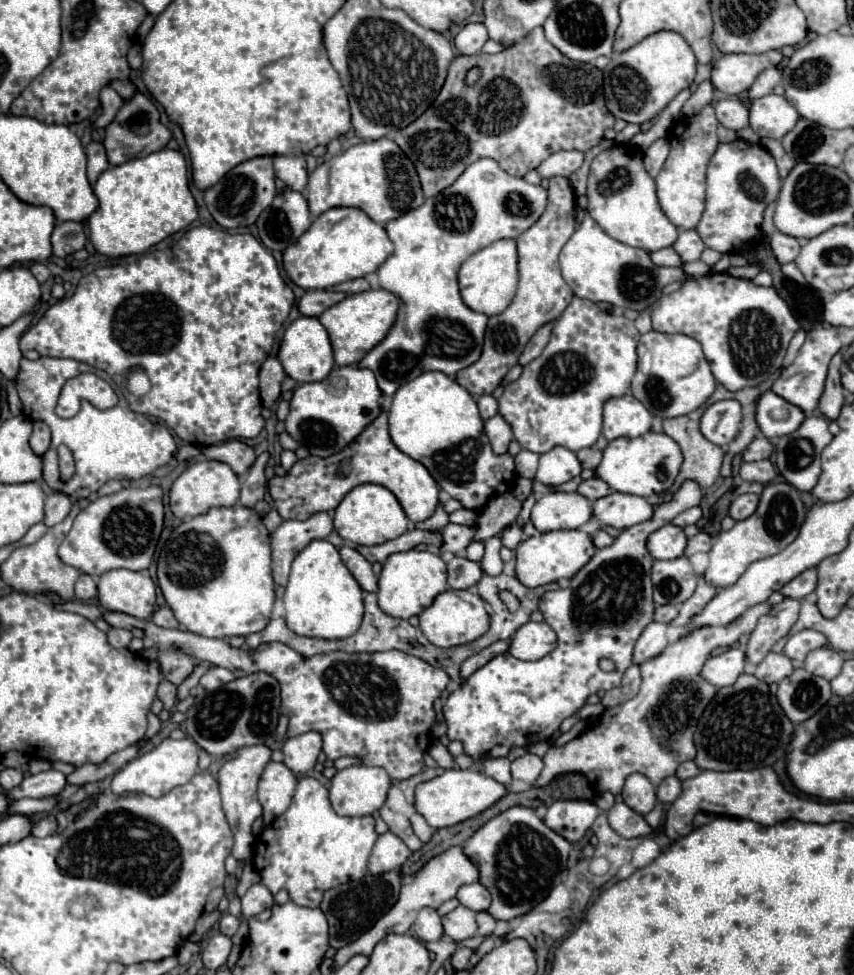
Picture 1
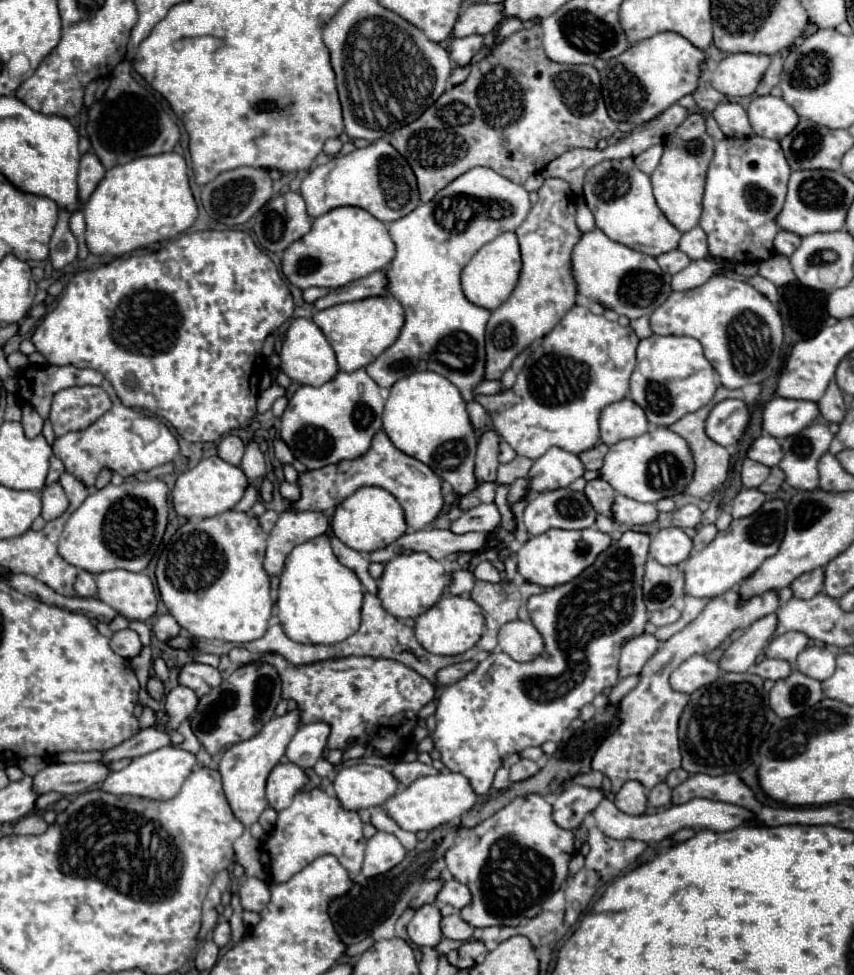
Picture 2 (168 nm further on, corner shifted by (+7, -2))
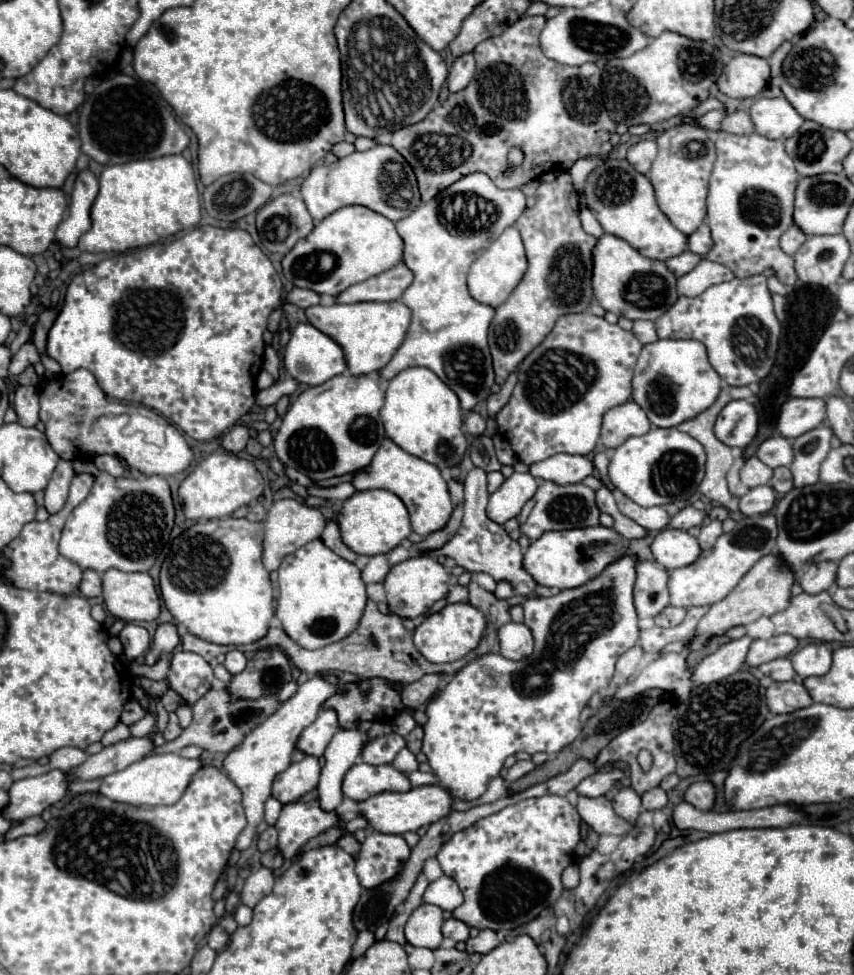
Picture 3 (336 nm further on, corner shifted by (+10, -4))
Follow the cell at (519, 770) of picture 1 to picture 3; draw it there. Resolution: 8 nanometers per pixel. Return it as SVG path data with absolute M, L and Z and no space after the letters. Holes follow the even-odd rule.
M516 761L510 769L508 769L508 781L516 781L516 779L520 779L520 777L524 777L526 773L530 773L530 771L534 771L536 769L536 765L532 763L532 761Z

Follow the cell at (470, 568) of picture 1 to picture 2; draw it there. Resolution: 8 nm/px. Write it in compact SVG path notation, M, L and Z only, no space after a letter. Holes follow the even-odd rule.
M459 569L459 571L455 571L455 573L453 573L451 585L449 585L449 593L451 593L451 595L471 593L473 585L475 585L473 573L471 573L471 571L465 571L465 569Z

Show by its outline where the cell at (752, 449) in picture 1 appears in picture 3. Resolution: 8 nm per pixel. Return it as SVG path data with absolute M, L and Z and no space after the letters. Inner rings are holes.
M770 437L766 439L758 451L756 457L766 463L768 467L780 467L780 465L790 465L794 455L792 455L792 445L786 437Z

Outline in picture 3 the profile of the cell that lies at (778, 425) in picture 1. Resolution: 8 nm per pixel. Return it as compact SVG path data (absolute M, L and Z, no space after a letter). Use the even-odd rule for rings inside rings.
M790 397L778 415L776 429L782 437L794 439L802 433L818 427L826 419L826 405L824 399L796 399Z

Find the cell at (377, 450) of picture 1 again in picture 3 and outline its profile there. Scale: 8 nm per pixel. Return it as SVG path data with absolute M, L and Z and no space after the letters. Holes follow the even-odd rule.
M384 439L380 449L376 451L372 463L360 471L354 473L352 485L356 491L368 491L368 489L386 489L392 491L402 499L410 513L410 523L418 535L428 535L432 531L438 531L446 525L446 519L450 519L452 501L448 495L448 485L442 479L438 467L432 463L426 463L406 451L402 451L394 441Z

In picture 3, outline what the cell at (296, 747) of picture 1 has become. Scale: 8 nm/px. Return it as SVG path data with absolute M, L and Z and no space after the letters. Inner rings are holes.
M326 709L318 715L318 719L308 725L302 735L296 741L296 749L302 751L304 755L312 755L312 757L322 757L326 745L330 743L330 739L334 737L334 733L338 731L338 719L334 715L334 711Z

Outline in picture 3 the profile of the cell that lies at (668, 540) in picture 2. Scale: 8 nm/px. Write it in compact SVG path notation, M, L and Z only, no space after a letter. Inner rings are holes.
M672 527L662 529L654 537L650 549L652 549L654 559L668 571L690 565L700 555L698 541L692 535L688 535L686 531L672 529Z

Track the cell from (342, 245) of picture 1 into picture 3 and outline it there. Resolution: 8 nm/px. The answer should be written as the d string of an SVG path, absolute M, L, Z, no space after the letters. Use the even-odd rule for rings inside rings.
M348 205L334 211L324 221L320 221L306 239L300 239L284 255L282 271L284 277L294 287L338 295L346 291L350 285L380 275L400 261L402 261L402 239L396 233L394 223L370 211L368 207Z

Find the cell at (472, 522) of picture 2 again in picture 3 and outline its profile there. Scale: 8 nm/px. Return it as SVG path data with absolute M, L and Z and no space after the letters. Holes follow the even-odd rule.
M514 473L498 487L496 493L490 495L490 501L486 507L488 517L494 523L504 525L508 519L516 517L522 511L524 503L534 497L536 489L538 489L538 483L530 473Z

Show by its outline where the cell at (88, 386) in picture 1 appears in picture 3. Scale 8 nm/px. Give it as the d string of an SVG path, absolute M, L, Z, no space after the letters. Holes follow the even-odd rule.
M74 475L72 483L70 483L70 495L68 495L64 509L58 511L56 515L50 515L42 523L30 521L28 525L24 525L20 535L10 545L6 545L4 557L10 561L10 569L8 569L6 578L12 582L14 587L18 585L22 589L46 591L46 593L54 593L54 595L72 595L78 591L78 583L82 579L82 569L58 553L58 541L60 541L60 531L64 527L66 517L72 513L72 509L76 505L80 505L86 499L92 483L94 483L92 475Z

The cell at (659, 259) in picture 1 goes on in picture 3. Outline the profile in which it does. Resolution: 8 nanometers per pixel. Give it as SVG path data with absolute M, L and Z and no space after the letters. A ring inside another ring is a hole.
M684 251L684 253L680 253L680 255L676 255L676 257L670 257L668 261L664 261L664 265L666 265L676 277L680 277L680 275L692 271L700 259L702 259L700 255L694 255L694 253L690 253L690 251Z

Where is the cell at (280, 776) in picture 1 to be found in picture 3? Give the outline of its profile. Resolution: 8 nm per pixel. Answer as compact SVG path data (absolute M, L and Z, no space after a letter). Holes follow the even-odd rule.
M306 755L302 761L292 763L286 771L276 775L272 785L272 797L278 799L282 805L292 803L312 791L318 785L320 765L316 757Z

